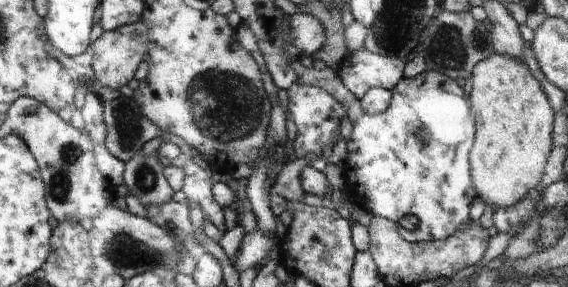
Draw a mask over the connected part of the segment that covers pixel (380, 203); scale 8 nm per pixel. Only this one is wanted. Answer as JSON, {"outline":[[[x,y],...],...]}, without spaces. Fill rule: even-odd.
{"outline":[[[423,71],[415,79],[401,79],[391,89],[391,103],[383,113],[361,113],[349,123],[353,127],[345,143],[347,155],[343,177],[345,193],[349,195],[351,203],[365,207],[369,213],[373,213],[373,217],[383,217],[393,225],[397,225],[401,217],[413,215],[417,219],[415,229],[407,231],[397,225],[397,233],[409,243],[445,241],[463,221],[467,221],[469,203],[475,199],[467,163],[467,151],[471,149],[475,137],[475,121],[469,113],[469,103],[455,81],[435,71]]]}

